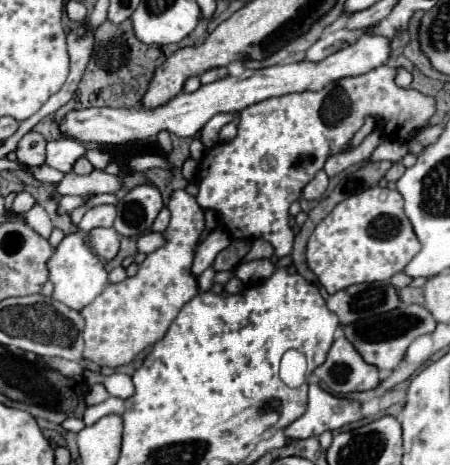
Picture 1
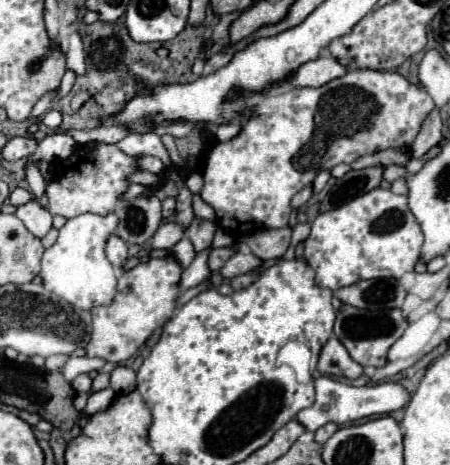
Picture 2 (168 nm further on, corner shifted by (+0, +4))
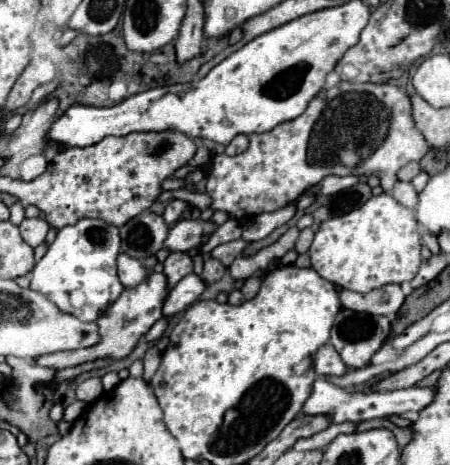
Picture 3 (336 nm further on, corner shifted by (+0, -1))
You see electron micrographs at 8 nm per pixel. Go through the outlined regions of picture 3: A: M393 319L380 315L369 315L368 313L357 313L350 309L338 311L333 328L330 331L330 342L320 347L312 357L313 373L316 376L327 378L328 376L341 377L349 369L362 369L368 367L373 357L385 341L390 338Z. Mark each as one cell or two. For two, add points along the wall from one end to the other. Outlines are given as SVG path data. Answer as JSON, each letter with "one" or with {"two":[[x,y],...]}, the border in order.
{"A":{"two":[[330,342],[342,361],[349,368]]}}

